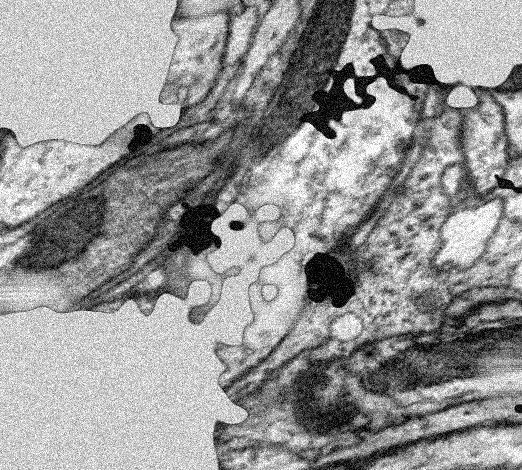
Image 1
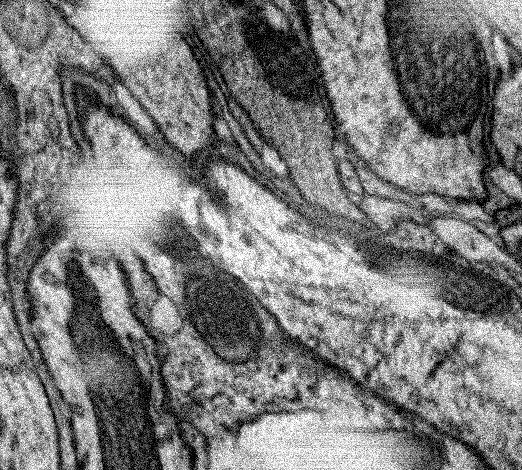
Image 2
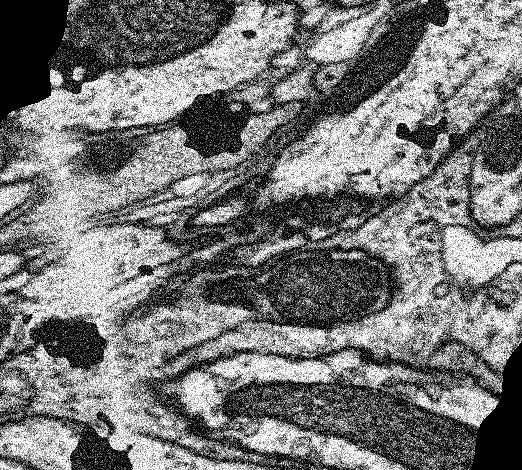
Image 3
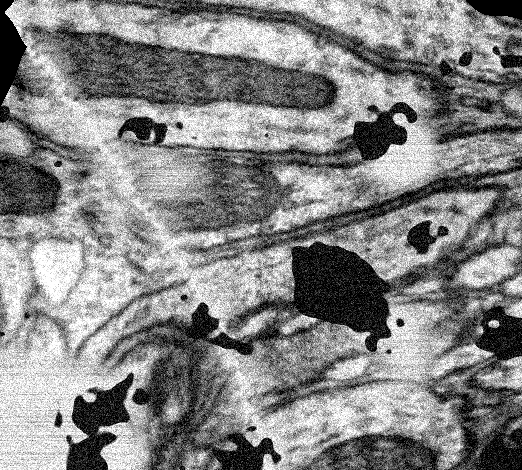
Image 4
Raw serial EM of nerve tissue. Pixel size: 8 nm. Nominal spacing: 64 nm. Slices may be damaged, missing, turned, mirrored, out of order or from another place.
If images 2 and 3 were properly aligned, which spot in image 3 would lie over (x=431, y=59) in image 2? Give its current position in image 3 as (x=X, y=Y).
(x=143, y=31)

